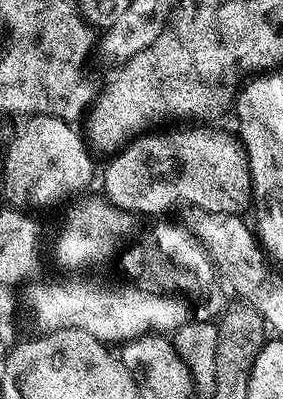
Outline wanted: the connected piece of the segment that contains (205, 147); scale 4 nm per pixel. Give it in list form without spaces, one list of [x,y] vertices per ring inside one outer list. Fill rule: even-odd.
[[[189,127],[186,133],[175,133],[171,137],[149,137],[138,135],[128,145],[121,146],[108,158],[105,170],[100,170],[100,192],[106,201],[125,213],[165,213],[176,205],[191,209],[202,209],[207,213],[244,214],[247,209],[249,184],[249,160],[245,148],[232,132],[204,133],[204,128]]]

